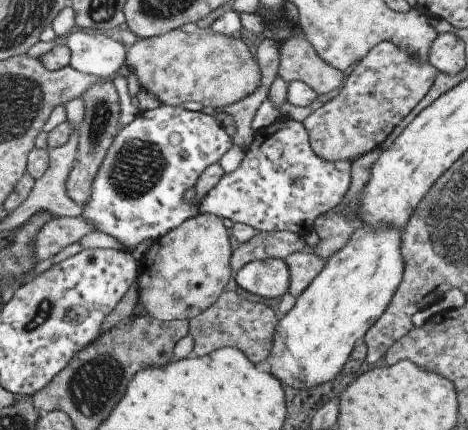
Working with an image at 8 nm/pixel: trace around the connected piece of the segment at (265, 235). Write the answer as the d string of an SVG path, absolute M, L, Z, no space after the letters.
M277 230L276 232L257 232L251 239L240 243L231 252L230 268L236 272L240 267L259 259L284 259L289 254L307 249L303 237L290 231Z

